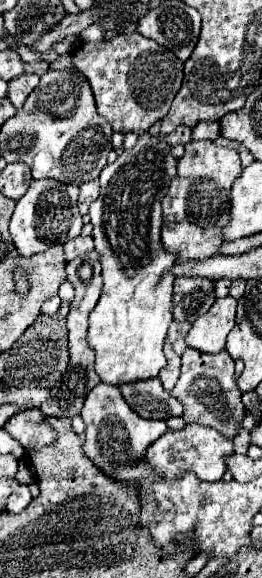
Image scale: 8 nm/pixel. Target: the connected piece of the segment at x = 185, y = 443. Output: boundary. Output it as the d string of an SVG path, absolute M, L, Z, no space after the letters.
M187 424L183 430L167 430L157 442L151 444L151 448L145 454L145 460L155 468L155 472L165 474L169 480L177 478L183 470L195 472L199 480L215 482L221 480L227 464L225 458L233 454L233 440L219 434L213 428L199 426L199 424Z

